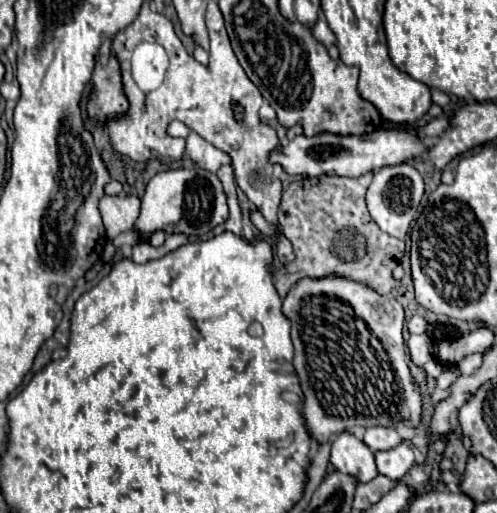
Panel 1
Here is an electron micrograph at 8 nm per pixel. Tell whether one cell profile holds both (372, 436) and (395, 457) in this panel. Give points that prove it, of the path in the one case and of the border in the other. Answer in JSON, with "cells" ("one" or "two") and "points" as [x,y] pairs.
{"cells":"two","points":[[374,453],[377,451],[390,450],[390,448],[395,448],[396,446],[398,446],[398,444],[400,444],[401,441],[404,440]]}

